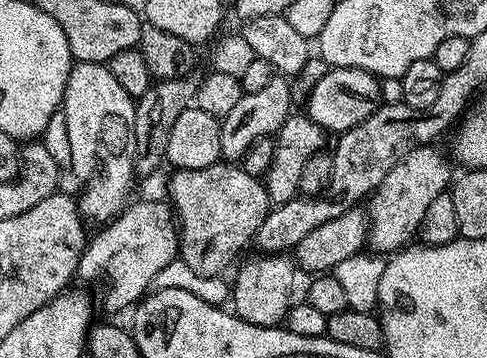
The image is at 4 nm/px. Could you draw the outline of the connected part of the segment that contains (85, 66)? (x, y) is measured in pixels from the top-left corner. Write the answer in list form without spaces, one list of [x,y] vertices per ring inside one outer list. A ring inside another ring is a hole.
[[[76,62],[73,65],[70,76],[66,80],[66,88],[64,89],[64,100],[62,103],[62,120],[66,124],[66,132],[70,132],[70,160],[72,165],[70,173],[74,177],[80,178],[80,182],[84,187],[78,193],[78,209],[85,219],[100,222],[98,224],[107,224],[124,209],[129,201],[128,193],[132,190],[132,178],[136,174],[136,141],[134,140],[134,116],[136,115],[136,102],[126,92],[126,88],[122,88],[122,84],[118,84],[118,80],[114,80],[114,76],[108,71],[107,65],[103,62]]]

